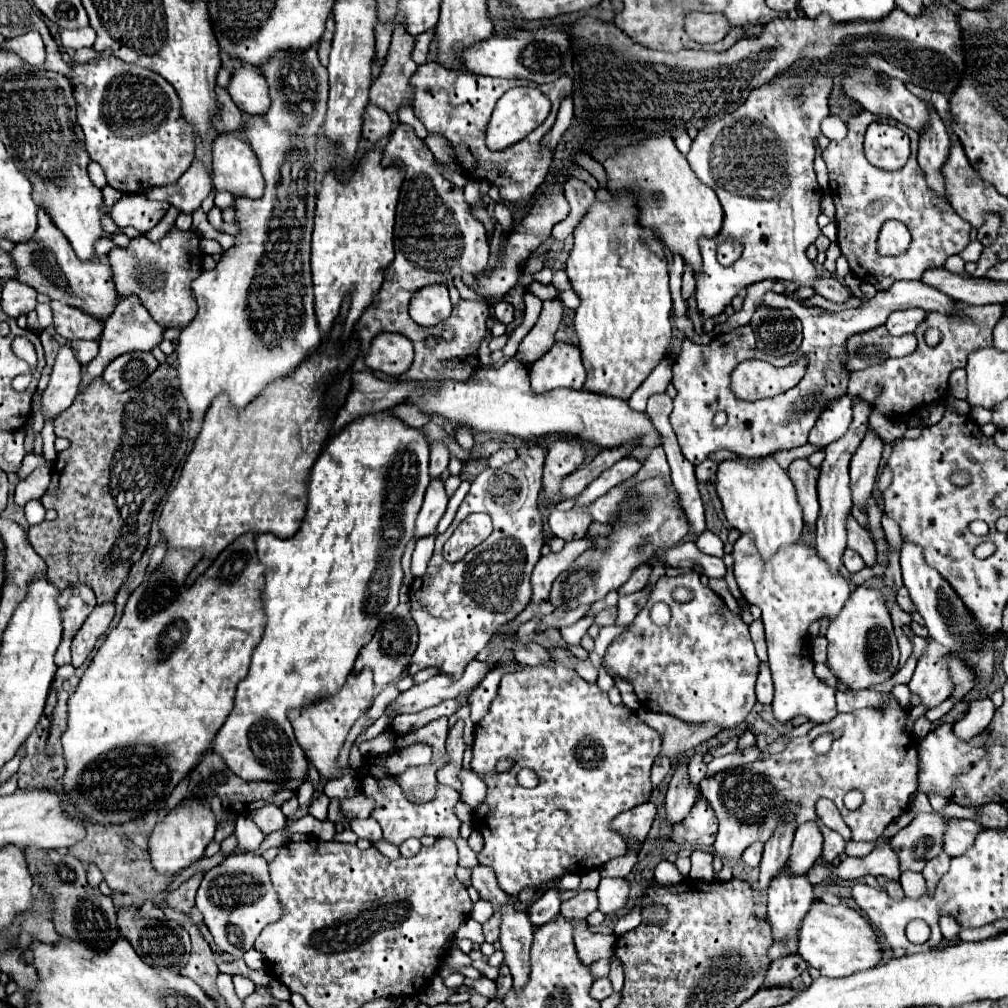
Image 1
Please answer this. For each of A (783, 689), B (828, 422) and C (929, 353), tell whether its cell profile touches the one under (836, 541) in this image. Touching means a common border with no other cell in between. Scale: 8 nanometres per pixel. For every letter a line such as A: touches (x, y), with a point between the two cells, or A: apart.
A: touches (825, 562)
B: touches (848, 427)
C: touches (866, 400)

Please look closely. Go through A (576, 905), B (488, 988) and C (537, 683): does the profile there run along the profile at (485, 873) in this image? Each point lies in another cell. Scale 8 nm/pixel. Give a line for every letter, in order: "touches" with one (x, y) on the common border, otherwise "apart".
A: apart
B: apart
C: touches (496, 878)

